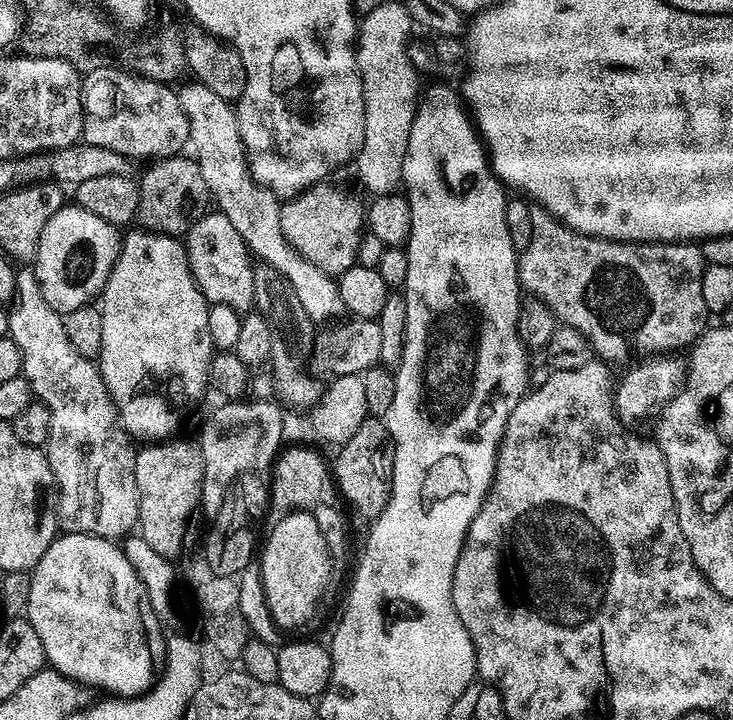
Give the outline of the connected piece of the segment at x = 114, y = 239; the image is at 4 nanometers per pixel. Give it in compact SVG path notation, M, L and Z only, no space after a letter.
M79 206L59 208L42 229L42 238L38 238L34 271L42 298L61 314L81 310L91 300L93 303L110 278L110 270L120 253L121 239L117 225L102 222L98 214L90 214L90 210Z

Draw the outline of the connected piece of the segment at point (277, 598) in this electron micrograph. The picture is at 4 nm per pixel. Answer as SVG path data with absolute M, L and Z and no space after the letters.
M295 512L275 521L271 527L268 541L262 544L264 557L258 560L269 612L277 628L300 628L315 614L316 603L328 584L334 561L311 512Z

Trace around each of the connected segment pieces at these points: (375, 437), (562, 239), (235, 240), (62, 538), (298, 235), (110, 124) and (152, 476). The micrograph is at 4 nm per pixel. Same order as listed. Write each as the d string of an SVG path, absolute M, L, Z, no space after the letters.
M369 418L358 426L358 434L350 442L339 445L334 460L334 479L339 495L344 496L367 518L375 518L388 505L392 493L392 442L387 423L380 418Z
M538 203L530 207L530 222L534 226L534 238L518 256L521 289L550 306L561 325L581 332L601 361L624 360L635 352L656 354L671 349L668 348L671 344L690 344L705 331L704 319L709 319L710 313L702 299L702 274L706 265L699 243L629 242L587 236L566 227Z
M209 210L201 220L196 220L191 230L186 233L186 247L192 277L209 305L230 306L239 314L253 311L258 283L256 272L252 269L254 257L248 251L246 242L242 242L242 234L234 230L234 225L224 212Z
M64 532L57 535L56 539L52 541L52 545L46 550L46 554L42 554L42 558L36 563L36 567L32 569L30 575L32 581L30 582L30 602L28 603L26 619L30 622L30 626L34 626L38 638L42 638L44 659L51 667L55 668L57 672L61 672L63 676L69 676L72 680L77 680L80 684L86 684L94 690L105 688L108 691L106 693L116 698L142 696L156 683L158 679L158 665L164 656L166 636L165 633L160 633L162 621L156 617L154 610L150 606L150 598L146 594L146 586L138 578L134 566L130 566L124 549L119 543L107 540L101 536Z
M321 182L304 189L297 196L285 199L280 206L282 234L318 270L339 274L356 263L360 238L366 228L366 208L352 192L333 182Z
M105 66L96 68L83 77L80 93L84 103L83 143L114 150L114 154L122 154L133 162L165 160L167 156L179 156L185 151L190 122L188 115L182 110L182 102L175 87L129 72L119 66Z
M165 438L141 447L136 454L136 477L140 499L138 535L150 542L158 554L175 557L184 535L188 519L197 511L202 490L202 454L195 439Z

